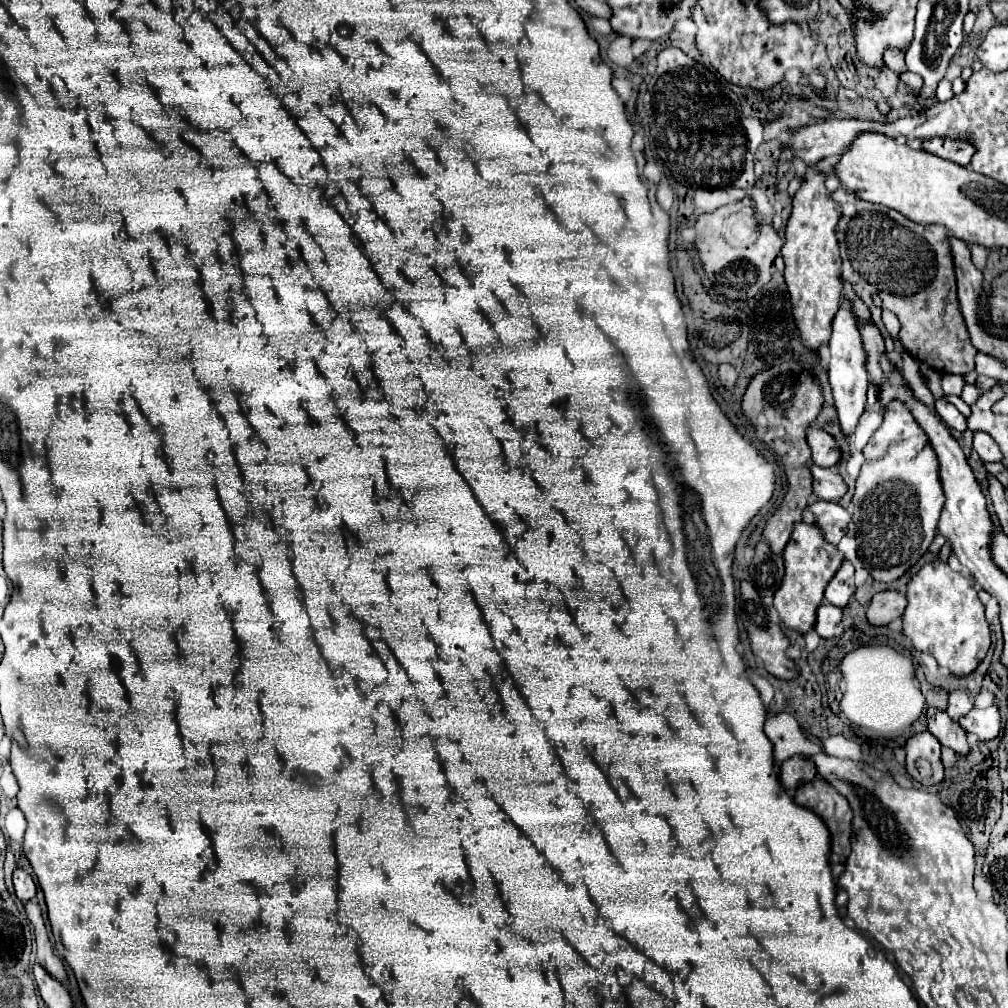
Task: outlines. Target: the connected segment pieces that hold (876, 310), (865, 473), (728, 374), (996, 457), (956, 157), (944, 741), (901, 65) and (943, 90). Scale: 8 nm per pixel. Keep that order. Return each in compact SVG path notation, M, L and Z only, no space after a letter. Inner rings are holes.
M845 189L833 191L831 199L841 211L835 231L843 263L841 277L853 285L857 297L869 307L873 323L883 333L887 351L895 349L895 341L881 321L881 309L897 315L901 321L899 343L919 363L927 363L943 375L975 371L977 349L971 345L957 303L953 259L947 243L949 231L943 225L915 223L893 209L857 199ZM873 295L879 295L881 307L873 305Z
M897 401L889 403L889 407L885 409L885 419L881 427L873 433L869 443L865 445L863 455L865 463L861 467L861 475L855 483L855 495L853 495L853 507L855 507L853 523L857 529L857 545L859 545L857 555L875 581L891 583L899 579L911 565L917 563L917 559L929 549L935 537L937 519L945 501L939 481L939 463L923 429L917 425L917 421L905 409L905 405Z
M723 363L723 365L719 367L717 375L719 375L719 381L721 381L721 385L723 385L725 389L733 389L733 385L735 385L735 381L737 381L737 369L735 369L733 365Z
M985 431L973 433L973 449L979 453L979 457L983 461L1001 461L1001 451L999 451L997 443Z
M931 137L931 139L923 141L923 149L941 159L959 163L959 165L969 165L969 161L975 153L975 147L969 141L953 139L953 137Z
M927 709L927 731L943 745L953 749L957 755L965 757L969 753L969 745L965 739L965 731L961 731L959 723L951 721L947 713L937 709Z
M887 51L887 53L885 53L885 65L887 65L893 73L897 73L897 75L905 73L905 61L903 61L903 55L901 55L899 51Z
M947 79L941 80L937 86L935 96L941 102L950 100L954 96L951 82Z

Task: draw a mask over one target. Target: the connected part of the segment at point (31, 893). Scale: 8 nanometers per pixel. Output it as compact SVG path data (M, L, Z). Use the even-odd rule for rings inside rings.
M17 867L17 869L13 871L13 887L15 887L15 893L17 893L17 897L19 897L21 901L33 899L33 897L35 897L35 891L37 891L31 875L29 875L25 869L21 869L21 867Z

